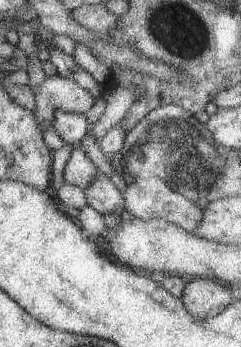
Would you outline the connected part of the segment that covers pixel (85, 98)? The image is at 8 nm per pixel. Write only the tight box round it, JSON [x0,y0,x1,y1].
[32,75,96,122]

